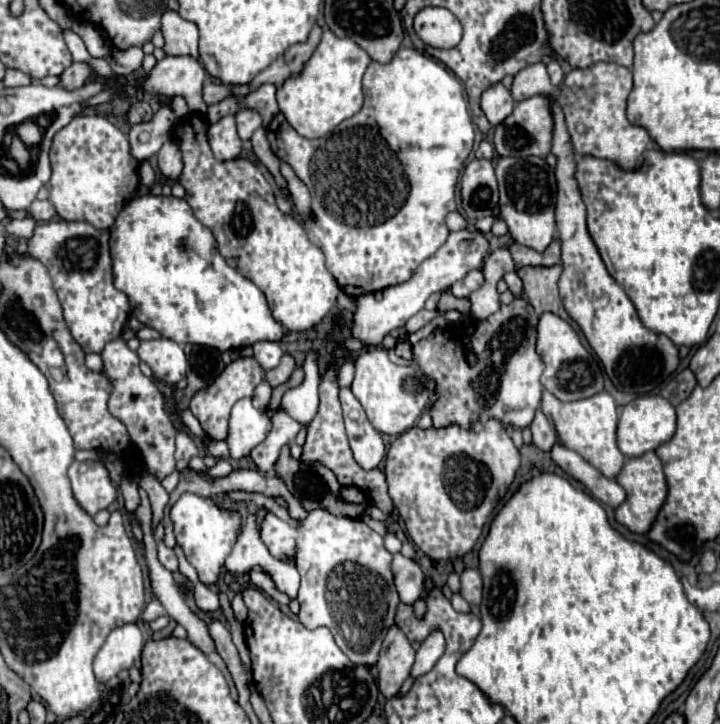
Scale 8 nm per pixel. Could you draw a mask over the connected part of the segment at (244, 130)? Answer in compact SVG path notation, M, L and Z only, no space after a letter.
M241 108L237 114L235 114L235 122L237 122L237 134L241 140L249 140L251 134L261 126L261 116L253 110L247 110L247 108Z

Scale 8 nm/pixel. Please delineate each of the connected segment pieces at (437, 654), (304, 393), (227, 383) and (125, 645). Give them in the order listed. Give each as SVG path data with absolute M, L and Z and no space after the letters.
M433 632L423 644L421 648L417 650L417 658L415 658L415 664L413 664L413 670L411 670L411 676L417 678L417 676L423 676L427 674L435 662L441 658L445 650L445 638L441 632Z
M309 352L305 362L303 362L303 370L305 370L305 380L301 386L285 392L283 400L281 400L281 408L295 420L299 420L299 424L307 426L315 414L317 414L317 406L319 406L319 352Z
M237 358L233 360L219 376L217 380L199 390L193 400L191 400L191 412L195 414L195 418L201 422L205 434L211 440L225 440L227 438L227 420L229 420L229 412L233 408L233 404L241 398L253 398L255 388L265 380L265 370L261 368L261 364L255 358Z
M127 624L113 630L105 640L105 644L101 646L99 654L95 656L93 662L95 676L107 682L121 670L131 668L135 658L141 656L141 648L143 648L143 636L135 624Z

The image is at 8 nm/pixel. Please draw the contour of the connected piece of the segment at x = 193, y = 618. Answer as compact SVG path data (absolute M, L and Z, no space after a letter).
M139 490L139 494L141 494L141 506L139 506L139 510L137 510L137 518L139 518L139 524L141 524L141 528L143 528L143 532L145 532L145 560L147 560L147 564L149 564L149 574L151 574L151 584L153 584L153 592L157 594L157 598L159 598L159 602L165 606L165 610L167 610L167 614L177 622L177 624L181 624L185 630L187 630L187 640L189 642L193 642L207 658L209 658L209 662L213 662L217 668L221 668L221 672L225 674L225 678L227 678L227 682L229 682L229 686L231 686L231 696L237 700L237 690L235 690L235 684L233 684L233 678L231 678L231 674L229 674L229 670L227 670L227 666L225 666L225 662L223 662L223 658L215 652L215 646L213 646L213 642L211 642L211 638L209 638L209 634L207 634L207 624L205 624L205 620L201 620L193 610L191 610L191 606L187 604L187 600L183 598L183 594L179 592L179 588L177 588L177 584L175 584L175 578L173 578L173 574L159 562L159 558L157 558L157 542L155 542L155 538L153 538L153 532L151 532L151 508L149 508L149 498L147 498L147 492L145 490Z

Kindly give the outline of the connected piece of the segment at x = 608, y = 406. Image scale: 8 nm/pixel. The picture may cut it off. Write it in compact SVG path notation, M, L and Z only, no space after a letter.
M543 390L541 412L547 418L551 418L551 422L555 424L555 430L559 434L559 444L563 444L565 448L583 456L603 476L615 478L619 474L619 470L623 468L625 456L621 454L621 450L617 446L617 436L615 436L617 406L615 406L615 400L613 400L611 394L597 392L591 398L583 398L583 400L575 400L575 402L561 402L551 392Z

